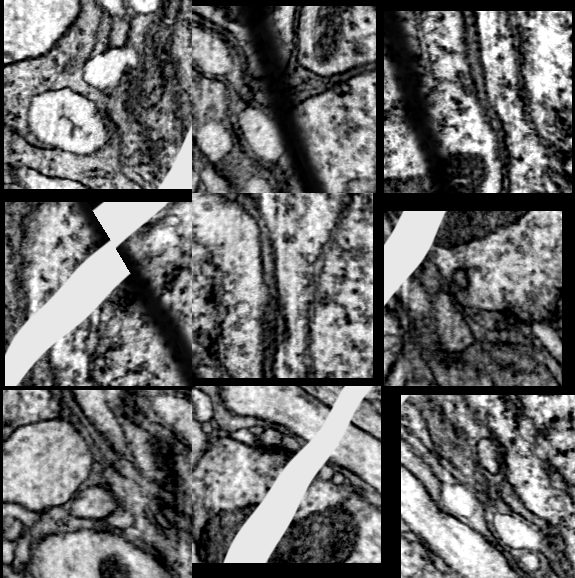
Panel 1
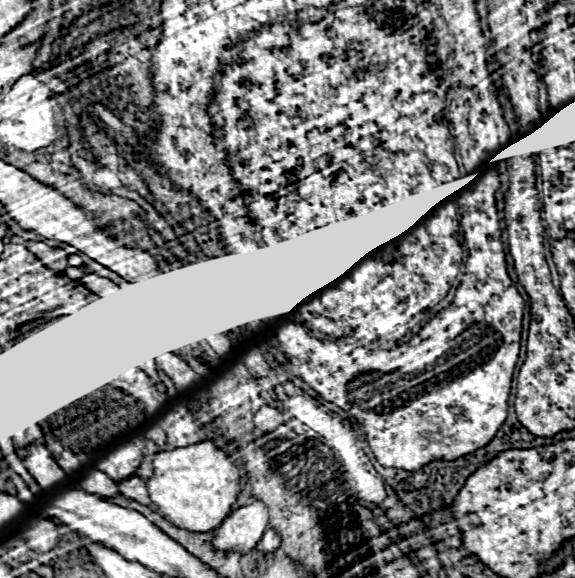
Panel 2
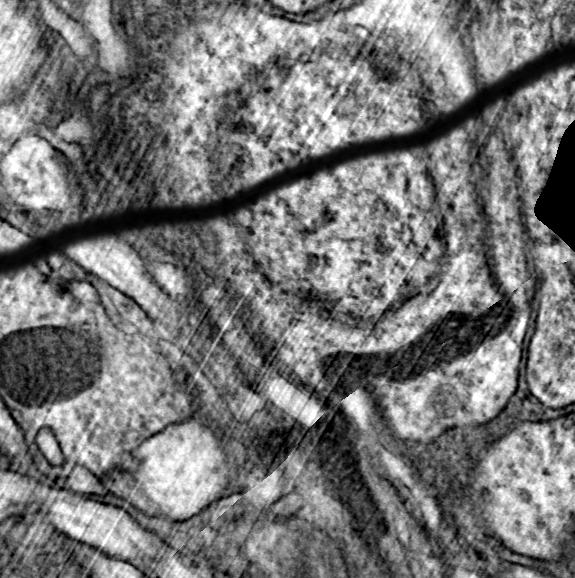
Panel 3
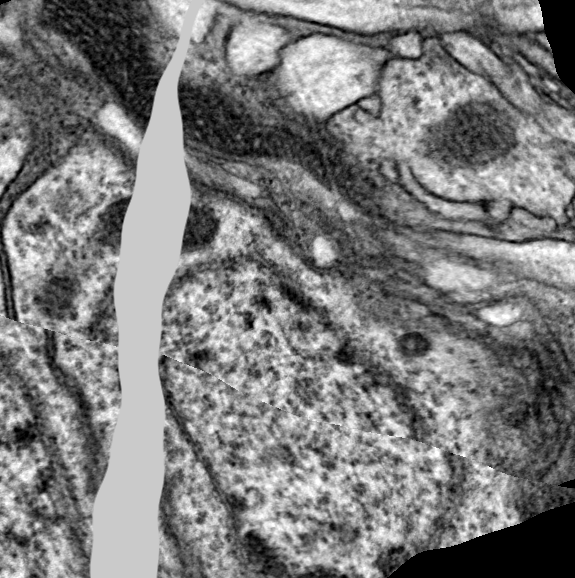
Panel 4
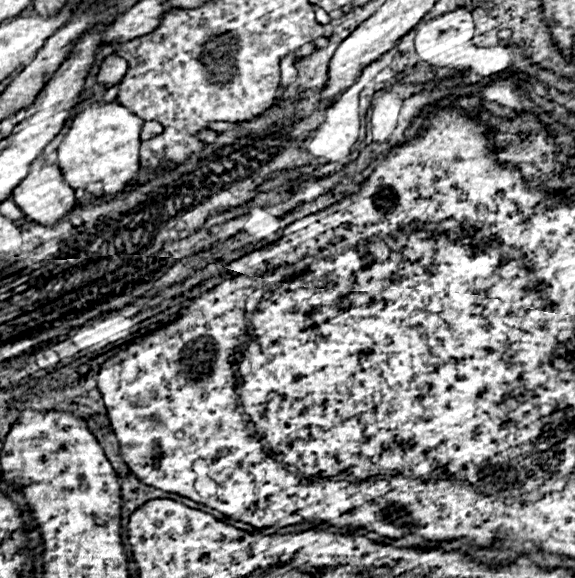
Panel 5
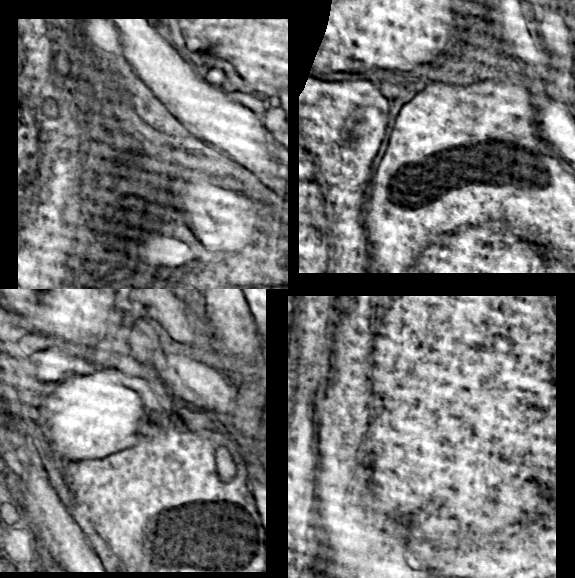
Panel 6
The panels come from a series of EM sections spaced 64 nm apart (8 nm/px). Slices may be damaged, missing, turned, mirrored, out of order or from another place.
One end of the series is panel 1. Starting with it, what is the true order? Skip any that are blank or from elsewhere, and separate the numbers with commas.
1, 6, 3, 2, 4, 5

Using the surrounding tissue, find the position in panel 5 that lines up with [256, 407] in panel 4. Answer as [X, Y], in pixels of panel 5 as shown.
[373, 398]

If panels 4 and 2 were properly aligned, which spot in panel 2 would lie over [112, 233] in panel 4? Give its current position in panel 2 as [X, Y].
[397, 387]

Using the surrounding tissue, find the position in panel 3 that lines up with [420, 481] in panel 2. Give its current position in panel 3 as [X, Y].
[434, 457]

